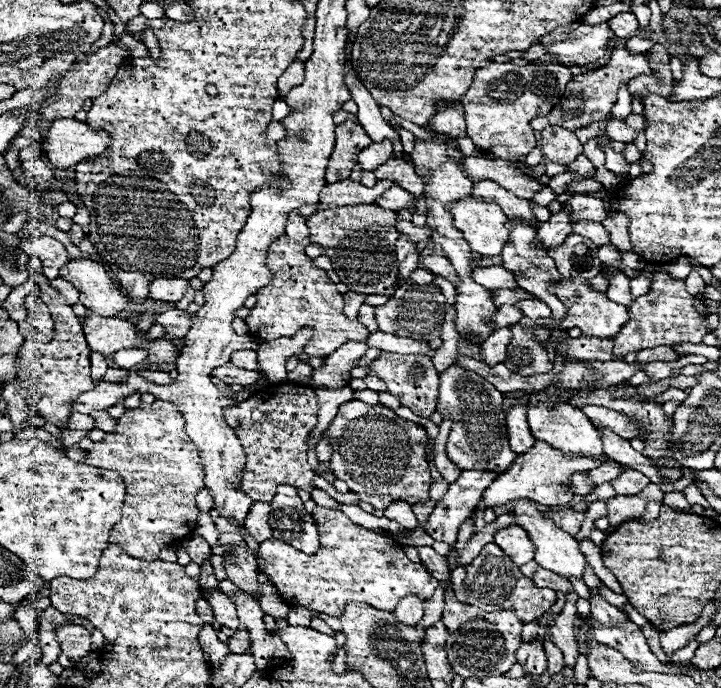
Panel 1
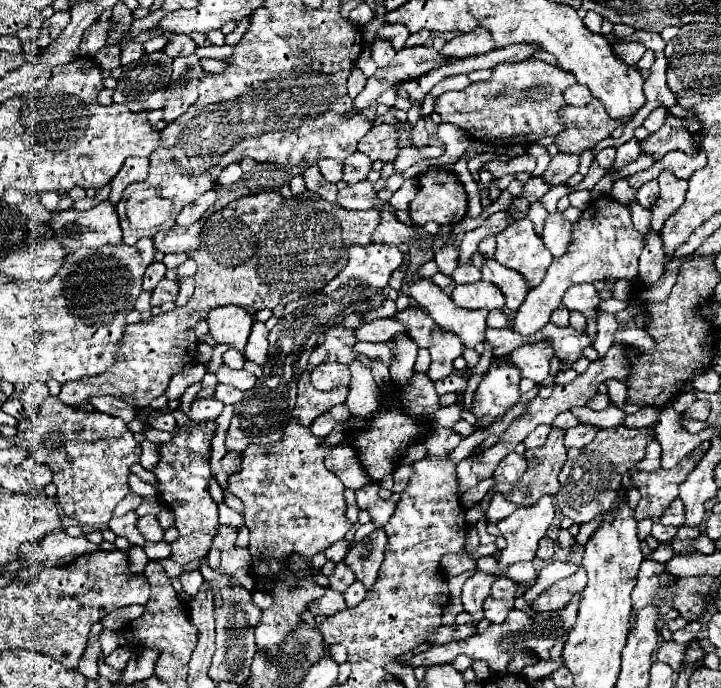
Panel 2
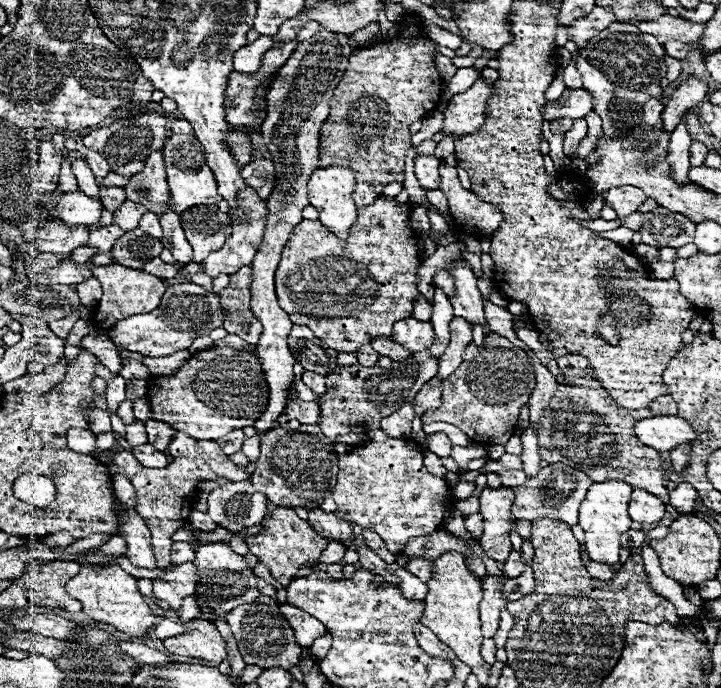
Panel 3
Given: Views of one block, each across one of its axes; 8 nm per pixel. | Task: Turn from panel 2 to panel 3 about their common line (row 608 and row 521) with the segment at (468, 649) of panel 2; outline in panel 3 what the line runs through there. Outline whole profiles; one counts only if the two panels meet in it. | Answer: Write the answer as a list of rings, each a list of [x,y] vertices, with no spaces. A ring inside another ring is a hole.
[[[546,466],[536,476],[530,476],[522,486],[512,486],[514,504],[512,504],[512,522],[518,520],[538,520],[538,518],[554,518],[566,522],[568,526],[578,524],[578,510],[582,500],[586,498],[586,490],[592,480],[568,466]]]

